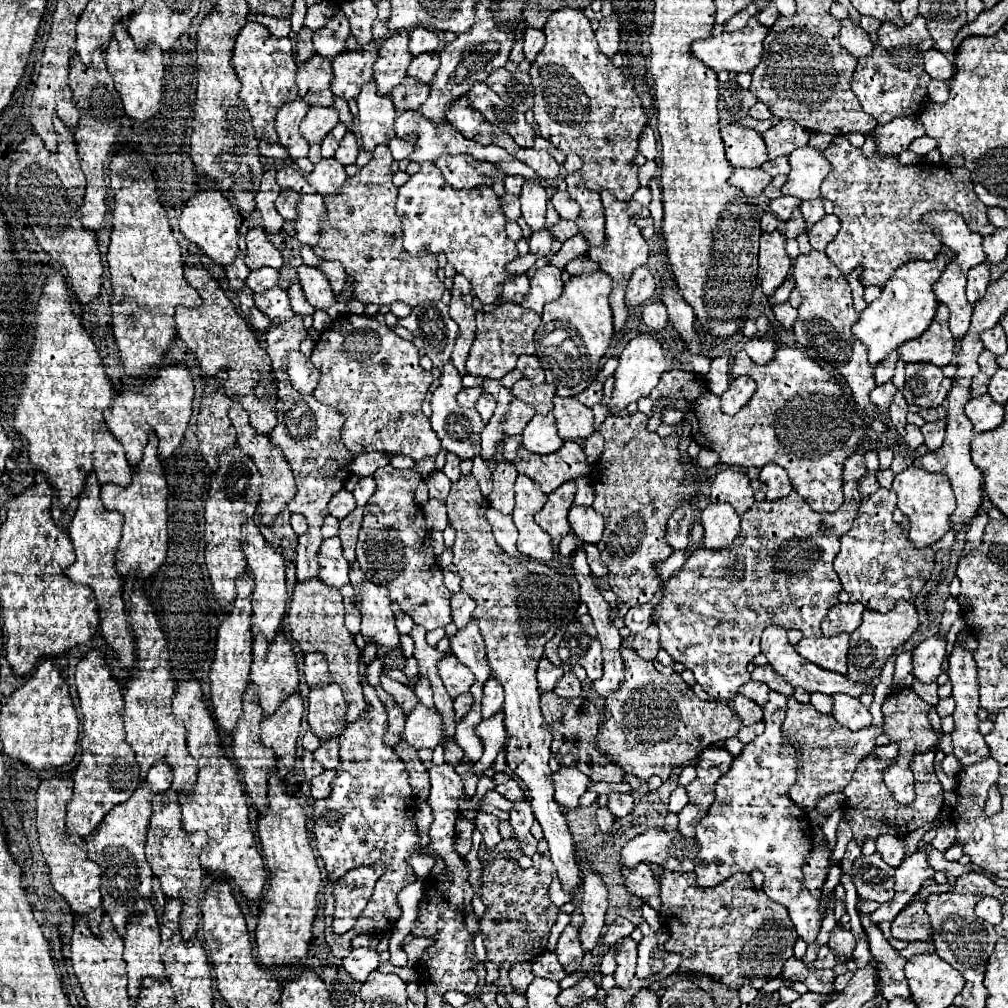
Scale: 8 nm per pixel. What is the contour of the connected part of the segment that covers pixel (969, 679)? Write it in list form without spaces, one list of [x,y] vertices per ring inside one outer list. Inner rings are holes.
[[[960,644],[954,646],[954,652],[950,656],[950,668],[948,668],[948,676],[950,682],[954,686],[952,690],[952,698],[956,700],[956,710],[954,710],[954,722],[956,722],[956,730],[952,732],[952,744],[954,744],[954,756],[960,760],[962,766],[970,766],[982,758],[990,756],[990,750],[984,742],[984,736],[978,732],[978,678],[976,678],[976,666],[974,666],[974,658],[972,652],[964,650]]]

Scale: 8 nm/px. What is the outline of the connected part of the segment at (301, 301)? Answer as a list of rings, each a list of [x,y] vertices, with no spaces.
[[[292,284],[292,286],[288,288],[288,294],[290,294],[290,304],[292,304],[292,310],[294,310],[294,312],[298,312],[298,314],[302,314],[302,316],[316,312],[316,308],[308,304],[308,300],[306,300],[300,284]]]

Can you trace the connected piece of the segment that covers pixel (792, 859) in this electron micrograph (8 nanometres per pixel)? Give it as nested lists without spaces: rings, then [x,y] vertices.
[[[772,690],[768,692],[768,702],[762,706],[764,712],[764,734],[758,736],[754,742],[746,744],[742,754],[732,762],[732,768],[728,774],[724,774],[718,780],[716,786],[716,800],[708,810],[708,816],[702,818],[696,826],[696,842],[700,844],[698,858],[694,858],[694,872],[696,872],[696,882],[698,886],[718,886],[720,882],[728,880],[736,872],[750,872],[758,868],[764,874],[764,886],[762,890],[776,902],[784,904],[790,920],[794,922],[794,928],[798,936],[806,942],[812,944],[820,932],[822,924],[822,914],[820,914],[820,900],[814,898],[808,888],[804,886],[804,874],[802,864],[806,854],[810,852],[812,846],[812,826],[808,818],[804,816],[802,808],[794,806],[790,798],[786,796],[786,790],[796,782],[796,764],[798,764],[798,752],[792,746],[782,744],[782,722],[786,716],[786,696],[774,694]]]

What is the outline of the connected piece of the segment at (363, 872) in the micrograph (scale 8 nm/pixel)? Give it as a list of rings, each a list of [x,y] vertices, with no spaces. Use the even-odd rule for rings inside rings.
[[[374,862],[370,866],[348,870],[342,878],[336,880],[332,892],[336,902],[334,922],[332,922],[334,934],[344,934],[354,926],[354,922],[358,920],[360,912],[366,908],[374,892],[374,884],[382,874],[384,874],[382,862]]]

